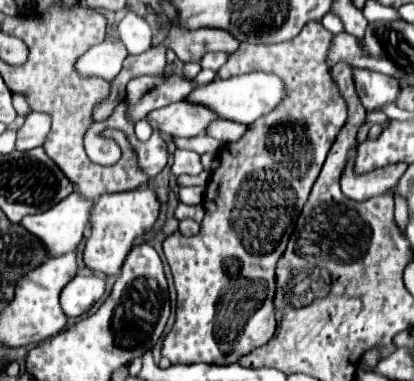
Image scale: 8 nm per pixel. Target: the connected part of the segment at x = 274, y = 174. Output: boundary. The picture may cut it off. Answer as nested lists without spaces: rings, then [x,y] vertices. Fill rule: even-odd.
[[[309,21],[301,33],[277,45],[253,45],[241,43],[237,53],[217,71],[221,79],[235,75],[245,75],[253,71],[267,71],[285,83],[285,99],[267,115],[253,121],[239,141],[227,143],[219,151],[219,165],[213,169],[207,189],[205,189],[205,217],[197,235],[183,235],[179,231],[171,233],[163,241],[163,253],[173,273],[177,289],[177,309],[175,323],[165,335],[161,345],[161,355],[171,363],[211,363],[229,365],[239,361],[239,357],[265,345],[275,333],[275,265],[283,255],[287,241],[293,233],[297,215],[301,213],[309,189],[321,171],[321,165],[347,119],[347,105],[339,95],[337,85],[333,85],[329,67],[325,63],[331,33],[319,25],[319,21]]]

